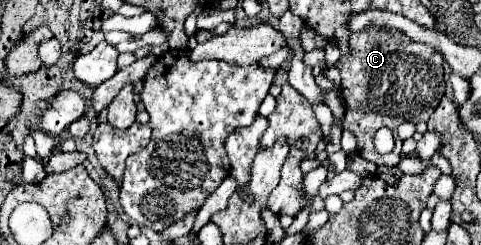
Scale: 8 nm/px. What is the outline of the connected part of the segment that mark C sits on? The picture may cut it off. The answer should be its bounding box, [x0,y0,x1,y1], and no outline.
[336,27,444,167]

